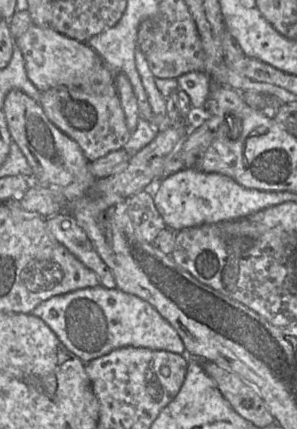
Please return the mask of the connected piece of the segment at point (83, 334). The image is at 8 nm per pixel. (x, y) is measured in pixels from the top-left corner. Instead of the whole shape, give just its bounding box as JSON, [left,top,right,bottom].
[31,285,185,363]

